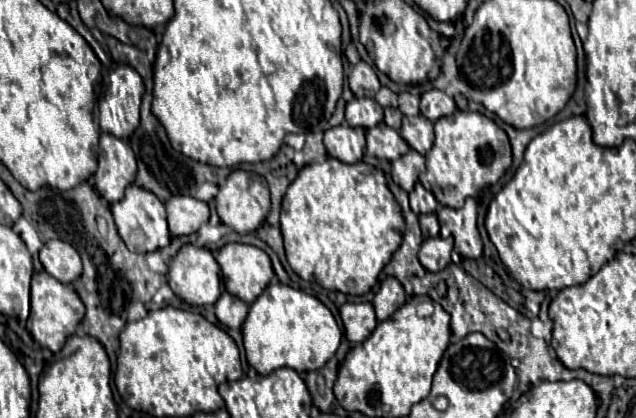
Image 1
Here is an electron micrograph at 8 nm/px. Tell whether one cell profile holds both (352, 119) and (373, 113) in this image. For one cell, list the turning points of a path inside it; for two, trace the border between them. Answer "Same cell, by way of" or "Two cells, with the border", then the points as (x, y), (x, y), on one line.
Same cell, by way of (369, 121)

